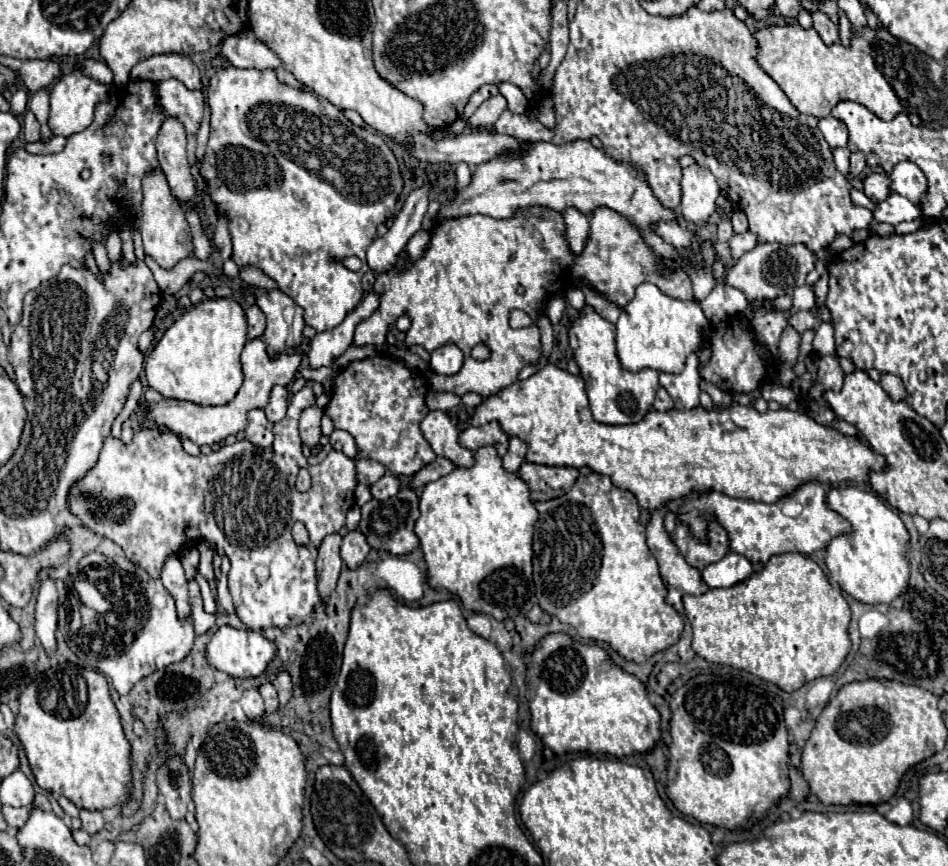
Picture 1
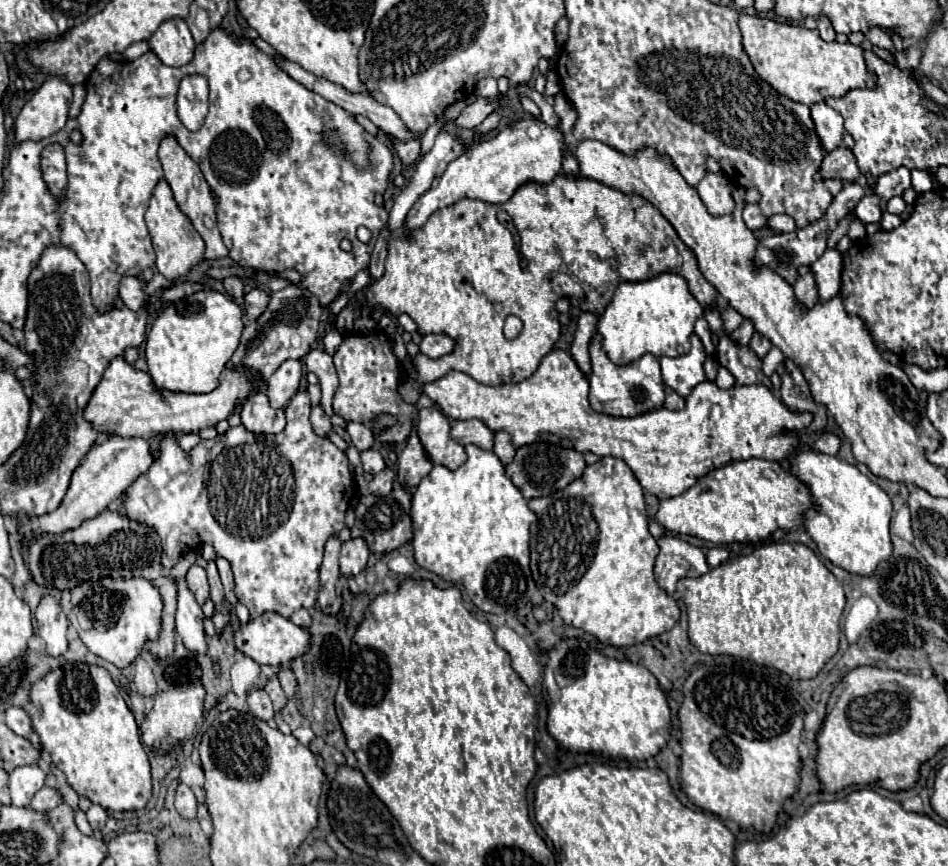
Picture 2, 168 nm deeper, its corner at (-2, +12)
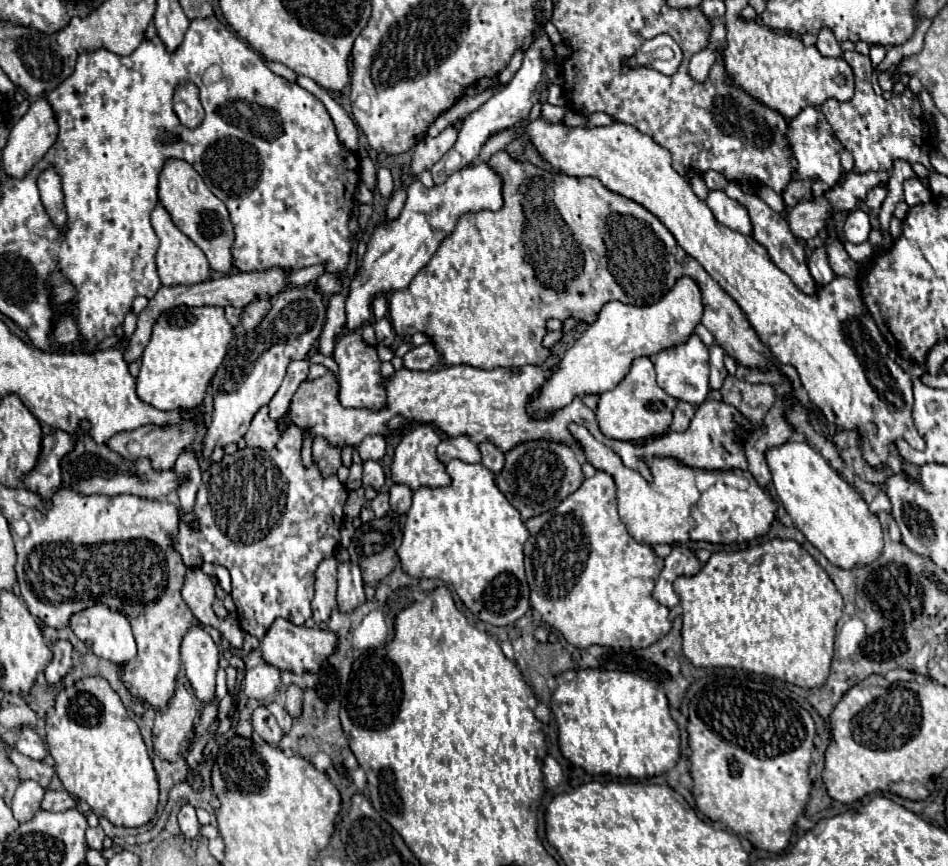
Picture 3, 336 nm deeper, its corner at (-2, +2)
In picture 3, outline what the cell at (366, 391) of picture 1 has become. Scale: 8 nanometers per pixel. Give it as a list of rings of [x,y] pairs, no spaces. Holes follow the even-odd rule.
[[[346,332],[338,338],[334,360],[338,362],[338,382],[340,382],[340,402],[346,408],[370,408],[378,410],[386,404],[386,390],[382,388],[380,360],[376,348],[362,342],[358,332]]]

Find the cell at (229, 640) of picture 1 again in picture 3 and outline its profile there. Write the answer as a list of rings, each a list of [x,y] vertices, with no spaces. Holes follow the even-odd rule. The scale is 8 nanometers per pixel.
[[[278,618],[272,628],[266,632],[266,636],[260,640],[260,652],[262,658],[278,666],[284,672],[294,672],[294,674],[314,674],[320,670],[322,662],[334,654],[338,648],[338,634],[332,630],[320,630],[320,628],[306,628],[306,626],[296,626],[284,618]]]

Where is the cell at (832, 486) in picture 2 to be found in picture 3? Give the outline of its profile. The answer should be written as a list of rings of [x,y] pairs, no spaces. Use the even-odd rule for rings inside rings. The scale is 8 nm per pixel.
[[[788,440],[766,452],[772,484],[786,512],[804,536],[836,566],[854,568],[874,562],[882,552],[882,528],[862,496],[830,468],[830,464],[806,442]]]

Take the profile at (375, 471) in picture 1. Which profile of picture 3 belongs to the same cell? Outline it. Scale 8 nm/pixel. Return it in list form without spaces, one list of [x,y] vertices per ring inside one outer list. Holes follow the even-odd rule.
[[[374,460],[364,462],[362,486],[364,488],[374,488],[374,490],[380,490],[384,486],[384,470],[382,470],[382,466],[378,462],[374,462]]]

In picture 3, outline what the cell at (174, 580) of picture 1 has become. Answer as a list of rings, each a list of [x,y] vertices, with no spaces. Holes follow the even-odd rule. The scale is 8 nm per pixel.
[[[192,628],[180,646],[180,658],[186,678],[202,704],[214,700],[216,672],[218,672],[218,648],[202,628]]]

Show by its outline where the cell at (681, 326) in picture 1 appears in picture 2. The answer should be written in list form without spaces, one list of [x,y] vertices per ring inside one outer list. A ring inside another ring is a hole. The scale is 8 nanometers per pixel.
[[[666,272],[648,280],[620,284],[604,310],[596,332],[602,336],[604,352],[618,364],[634,362],[644,354],[654,354],[658,358],[682,356],[690,352],[690,334],[702,314],[702,306],[694,300],[682,276]]]

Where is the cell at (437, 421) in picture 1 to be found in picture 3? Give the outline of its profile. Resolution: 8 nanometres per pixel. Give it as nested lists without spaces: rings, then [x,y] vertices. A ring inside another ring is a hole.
[[[418,424],[414,428],[410,428],[400,444],[394,450],[394,460],[390,466],[390,478],[396,484],[406,484],[412,492],[416,492],[420,486],[426,488],[440,488],[440,486],[448,486],[452,482],[452,478],[446,474],[444,464],[436,458],[436,446],[440,444],[440,436],[438,432],[428,426],[428,424]]]

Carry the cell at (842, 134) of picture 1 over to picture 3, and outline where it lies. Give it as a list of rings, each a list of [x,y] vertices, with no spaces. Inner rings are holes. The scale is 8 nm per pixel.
[[[804,108],[796,118],[790,120],[788,124],[788,146],[792,152],[792,158],[796,162],[796,170],[792,172],[794,180],[810,180],[812,182],[812,194],[820,198],[828,188],[832,188],[838,178],[842,176],[842,166],[840,166],[840,154],[842,154],[842,144],[834,136],[830,124],[822,116],[818,108]]]

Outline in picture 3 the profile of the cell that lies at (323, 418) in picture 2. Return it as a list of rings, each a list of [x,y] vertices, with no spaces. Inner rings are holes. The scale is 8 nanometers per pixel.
[[[314,438],[312,458],[314,458],[318,470],[322,472],[322,476],[332,476],[342,466],[342,462],[340,462],[340,450],[332,448],[326,442],[326,438]]]

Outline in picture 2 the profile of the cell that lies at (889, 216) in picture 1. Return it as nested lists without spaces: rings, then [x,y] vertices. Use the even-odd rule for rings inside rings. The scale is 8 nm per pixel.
[[[878,194],[864,196],[856,206],[856,216],[866,224],[876,224],[882,220],[882,200]]]

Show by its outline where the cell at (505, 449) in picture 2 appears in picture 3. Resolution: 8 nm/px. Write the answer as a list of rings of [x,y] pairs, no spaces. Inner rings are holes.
[[[490,442],[478,444],[478,450],[480,450],[480,454],[482,454],[480,464],[482,464],[484,468],[488,468],[492,474],[498,474],[498,472],[502,470],[502,466],[504,466],[504,454],[502,454],[494,444],[490,444]]]

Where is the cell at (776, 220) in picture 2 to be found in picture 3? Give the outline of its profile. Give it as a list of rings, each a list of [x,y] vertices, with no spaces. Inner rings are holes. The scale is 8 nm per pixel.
[[[844,172],[844,182],[832,186],[822,198],[798,202],[794,208],[790,208],[790,212],[788,212],[790,230],[794,232],[796,238],[800,238],[800,240],[810,240],[810,238],[814,238],[814,236],[828,224],[828,220],[830,220],[836,212],[852,212],[852,210],[856,208],[856,204],[866,198],[866,194],[868,194],[870,188],[874,188],[874,186],[878,186],[878,184],[886,184],[886,182],[888,182],[888,172],[866,172],[866,174]]]

